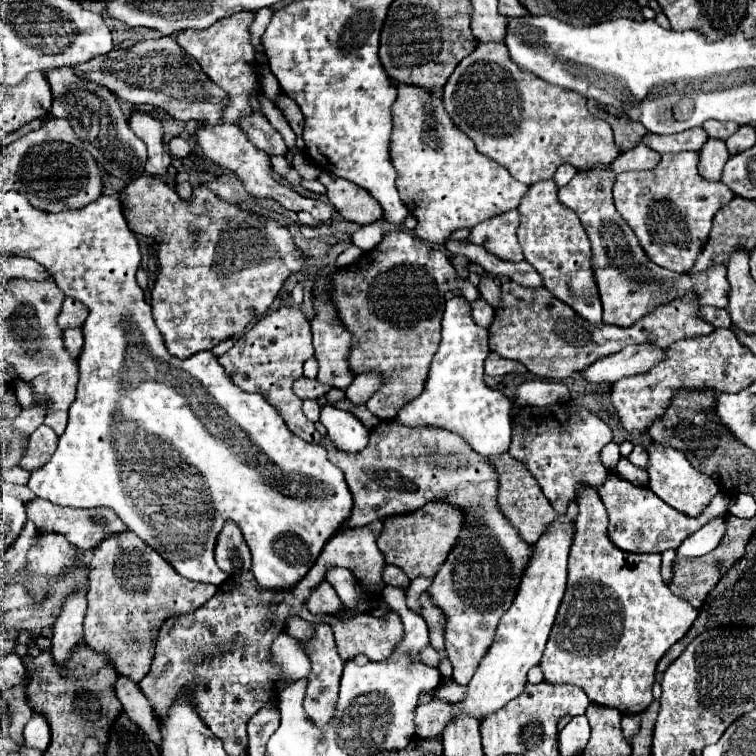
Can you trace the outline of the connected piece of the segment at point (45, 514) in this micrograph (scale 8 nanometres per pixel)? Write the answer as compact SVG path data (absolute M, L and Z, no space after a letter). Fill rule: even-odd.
M36 498L36 500L28 502L26 516L28 516L28 520L32 520L38 526L38 530L58 532L58 534L66 536L68 542L78 546L80 550L92 550L94 546L98 546L98 542L104 536L108 536L112 532L122 532L126 528L110 508L70 508L70 506L62 508L62 506L54 506L50 500L44 500L44 498Z

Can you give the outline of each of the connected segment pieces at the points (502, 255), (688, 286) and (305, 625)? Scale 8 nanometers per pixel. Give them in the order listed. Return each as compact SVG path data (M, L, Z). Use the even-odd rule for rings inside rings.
M510 210L506 214L500 214L496 218L476 224L470 230L466 242L486 248L490 254L498 256L500 260L520 262L524 260L524 254L516 238L518 226L520 226L520 212Z
M602 164L594 166L588 174L578 172L566 186L558 190L558 200L578 214L592 242L590 264L604 306L604 324L632 326L636 320L654 312L658 306L670 304L688 294L694 294L698 304L726 308L730 288L726 282L726 268L722 264L714 264L706 272L678 274L654 264L642 250L638 238L634 236L626 220L614 210L612 184L614 174L610 174L610 170L606 170L606 166Z
M290 616L288 620L286 620L286 632L292 636L292 638L302 638L302 640L306 640L306 638L310 638L310 634L312 634L312 628L310 628L310 622L306 622L306 620L302 620L302 618L298 618L298 616Z

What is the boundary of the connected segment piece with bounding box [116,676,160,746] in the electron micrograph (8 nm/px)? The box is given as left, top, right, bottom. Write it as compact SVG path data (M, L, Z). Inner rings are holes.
M118 676L116 694L124 706L124 712L130 716L130 720L136 722L138 728L142 728L156 746L160 746L158 722L154 720L156 718L154 708L150 706L148 696L140 690L138 682L132 682L128 676Z

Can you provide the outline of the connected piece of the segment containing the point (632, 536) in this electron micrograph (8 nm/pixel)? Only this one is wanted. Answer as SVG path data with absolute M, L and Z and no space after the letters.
M608 472L606 482L598 488L600 500L608 510L608 538L610 542L624 550L636 554L662 554L668 548L678 548L690 534L706 526L708 522L724 516L728 512L728 496L718 492L710 504L700 512L700 516L686 516L662 502L646 486L636 486L614 472Z

